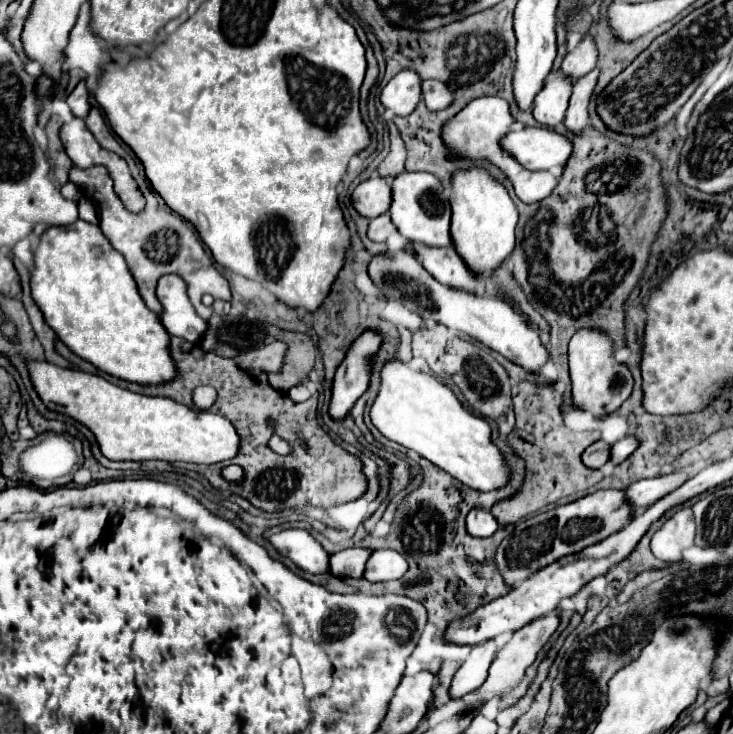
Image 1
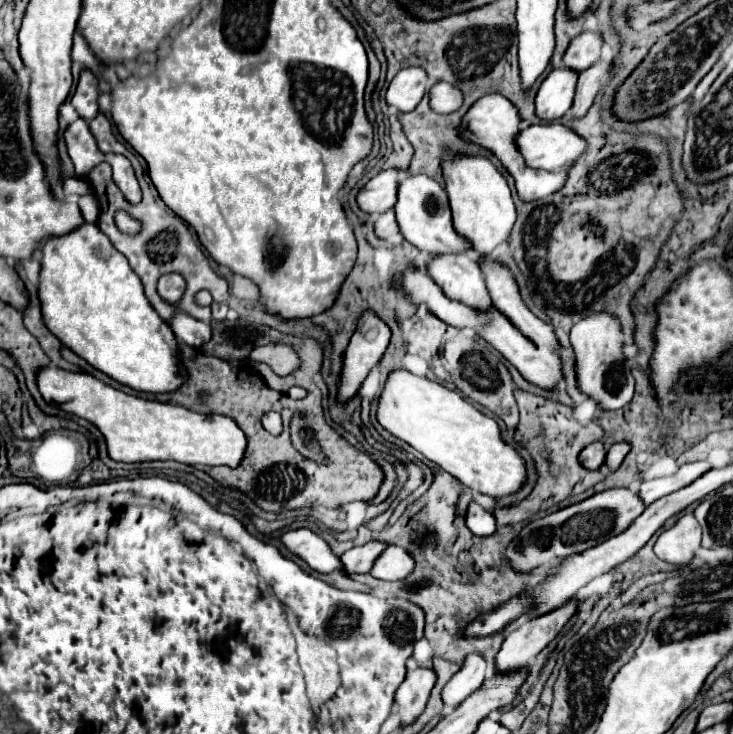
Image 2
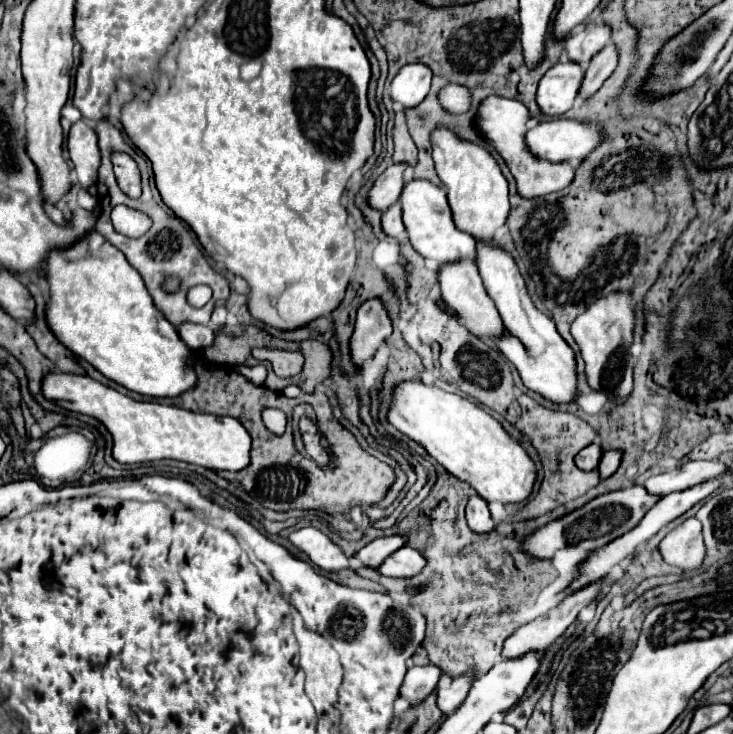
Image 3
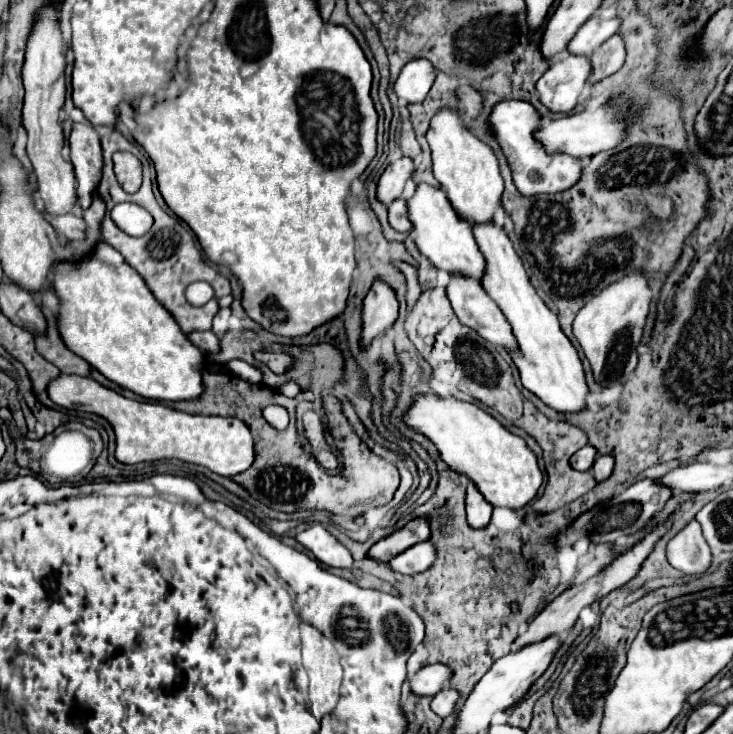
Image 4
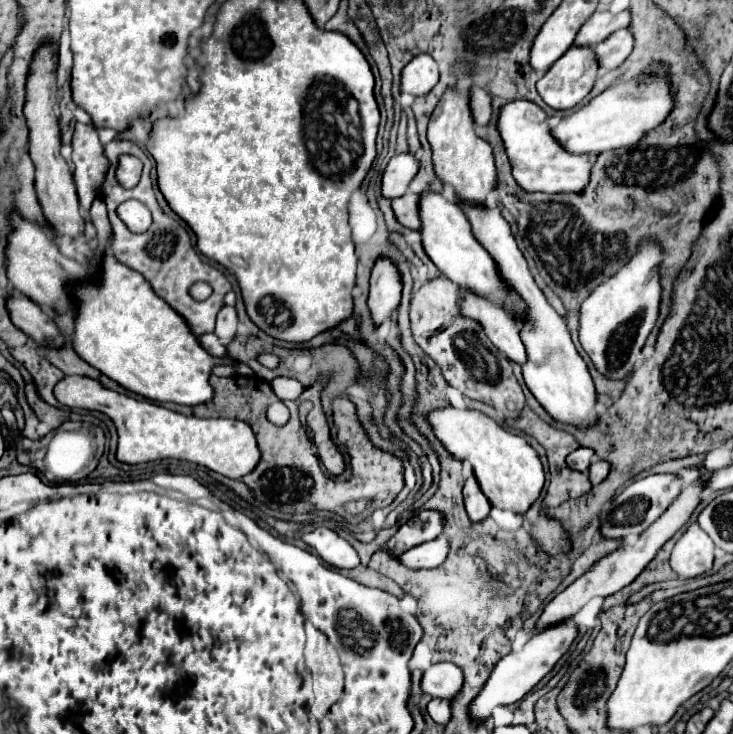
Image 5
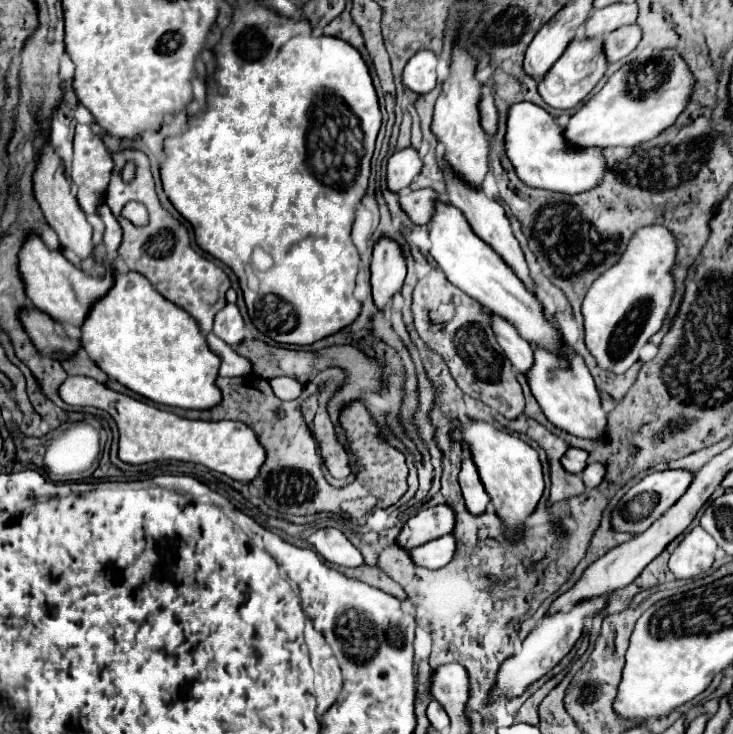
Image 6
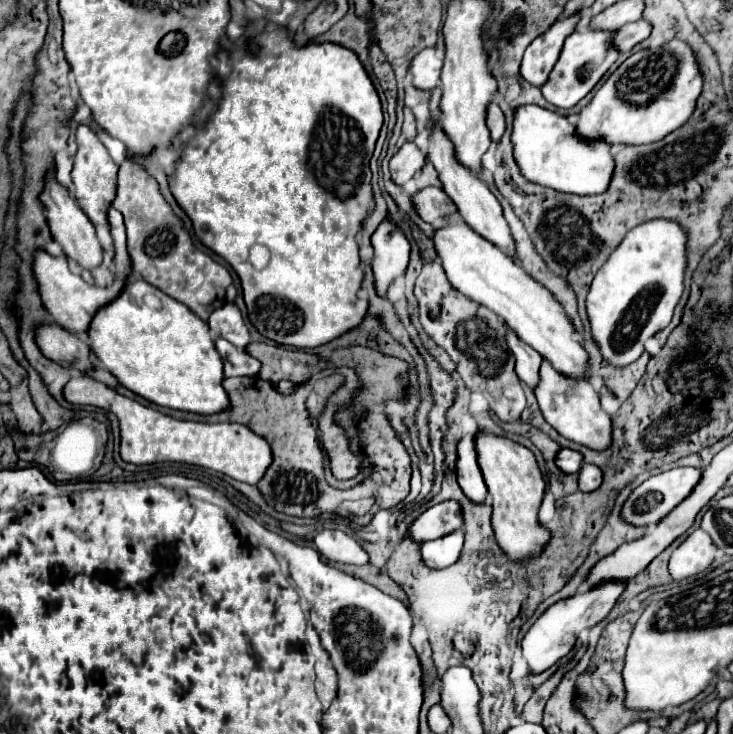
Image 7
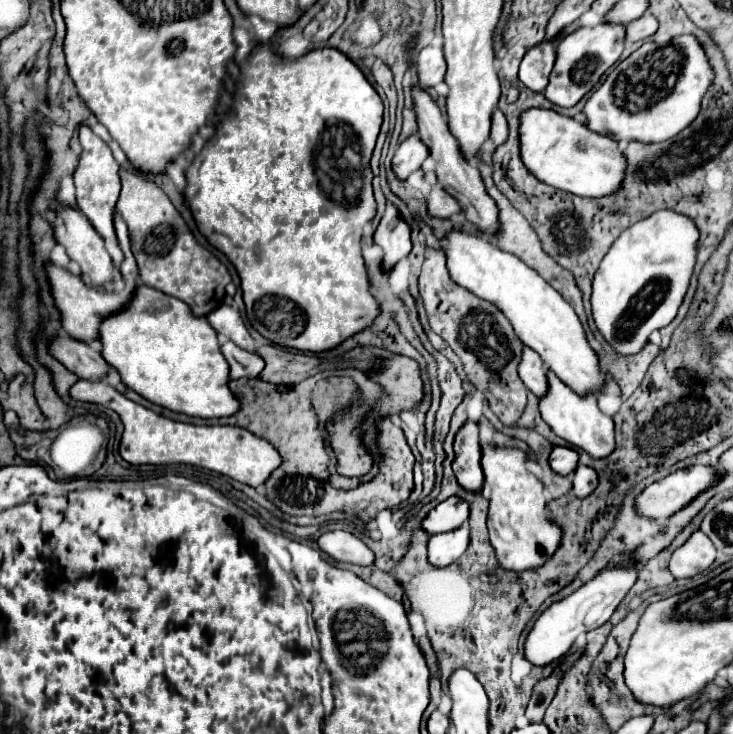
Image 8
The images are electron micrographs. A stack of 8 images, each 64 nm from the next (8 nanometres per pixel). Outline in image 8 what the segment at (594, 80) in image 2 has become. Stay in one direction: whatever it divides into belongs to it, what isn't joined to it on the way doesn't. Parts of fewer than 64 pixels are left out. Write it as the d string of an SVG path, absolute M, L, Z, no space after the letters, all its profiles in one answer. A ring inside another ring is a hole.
M646 12L642 18L638 18L638 20L628 24L628 28L626 28L626 42L632 44L632 42L638 42L638 40L644 40L644 38L652 36L658 30L658 26L660 24L658 24L656 16Z

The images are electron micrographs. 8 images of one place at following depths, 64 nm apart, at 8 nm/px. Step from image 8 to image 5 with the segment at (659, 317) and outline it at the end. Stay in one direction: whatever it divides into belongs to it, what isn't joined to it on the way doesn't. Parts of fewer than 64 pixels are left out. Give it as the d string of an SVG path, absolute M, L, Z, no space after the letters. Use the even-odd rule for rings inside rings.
M642 240L636 256L616 272L598 284L592 294L582 302L580 308L580 342L586 354L592 358L598 372L612 380L626 378L636 364L636 358L656 326L662 302L662 284L660 284L660 244L656 240Z

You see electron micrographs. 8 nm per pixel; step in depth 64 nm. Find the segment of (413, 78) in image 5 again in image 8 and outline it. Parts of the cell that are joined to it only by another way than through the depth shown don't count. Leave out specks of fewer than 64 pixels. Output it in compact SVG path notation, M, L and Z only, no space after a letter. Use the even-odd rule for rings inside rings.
M440 46L422 48L416 58L416 68L418 68L418 80L422 86L430 88L444 82L446 60L444 60L442 48Z

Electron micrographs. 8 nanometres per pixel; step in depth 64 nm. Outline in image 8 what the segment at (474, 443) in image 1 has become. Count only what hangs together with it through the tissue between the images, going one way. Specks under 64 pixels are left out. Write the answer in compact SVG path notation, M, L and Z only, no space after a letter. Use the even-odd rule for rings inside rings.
M482 450L482 470L490 484L488 532L490 544L496 550L498 566L518 574L542 568L554 556L556 548L560 548L560 540L564 536L562 528L548 516L544 484L526 470L526 458L520 450Z

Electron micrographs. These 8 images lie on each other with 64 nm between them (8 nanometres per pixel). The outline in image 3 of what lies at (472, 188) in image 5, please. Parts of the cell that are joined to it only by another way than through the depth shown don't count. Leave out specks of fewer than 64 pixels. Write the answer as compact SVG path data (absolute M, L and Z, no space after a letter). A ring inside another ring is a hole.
M438 126L432 132L432 158L436 164L436 174L446 186L448 204L460 230L470 232L480 240L492 240L510 210L508 182L502 176L494 156L484 146L462 140L454 130L448 130L448 126Z

